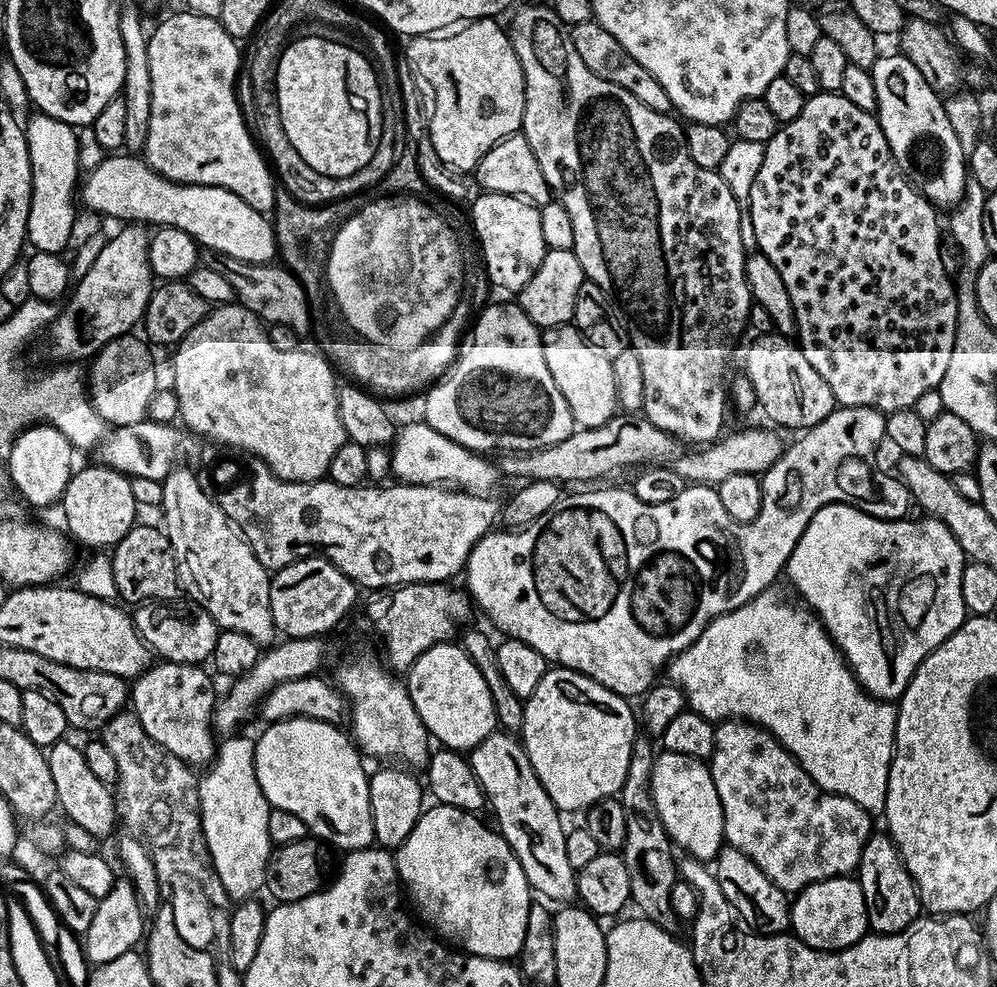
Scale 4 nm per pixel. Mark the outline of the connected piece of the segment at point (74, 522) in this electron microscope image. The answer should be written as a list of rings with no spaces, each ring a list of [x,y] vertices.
[[[95,466],[73,471],[70,482],[66,486],[62,503],[66,512],[66,532],[77,545],[85,544],[92,550],[108,550],[137,523],[136,508],[138,501],[134,498],[134,490],[129,477],[115,472],[112,468]]]

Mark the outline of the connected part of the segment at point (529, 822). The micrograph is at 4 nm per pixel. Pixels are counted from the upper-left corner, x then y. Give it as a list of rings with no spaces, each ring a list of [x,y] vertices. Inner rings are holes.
[[[508,730],[491,732],[467,753],[468,765],[474,770],[490,808],[492,804],[495,827],[518,858],[529,889],[537,897],[545,896],[540,897],[545,901],[575,901],[576,872],[566,859],[566,828],[560,825],[562,813],[550,794],[546,794],[542,782],[538,782],[523,743],[512,736],[515,735]]]

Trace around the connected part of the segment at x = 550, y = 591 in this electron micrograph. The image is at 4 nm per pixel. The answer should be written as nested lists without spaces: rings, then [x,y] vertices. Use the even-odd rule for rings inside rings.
[[[837,406],[833,408],[832,413],[826,418],[822,418],[822,422],[818,422],[812,428],[807,429],[803,434],[797,435],[800,436],[792,445],[790,443],[783,449],[783,455],[779,460],[774,462],[774,466],[770,466],[768,471],[763,473],[762,483],[764,485],[764,505],[762,510],[758,514],[758,518],[754,518],[754,522],[738,522],[737,520],[732,520],[730,514],[726,514],[726,510],[722,510],[722,498],[718,498],[715,487],[709,486],[707,484],[688,484],[682,490],[682,494],[678,494],[678,498],[670,498],[670,502],[658,502],[657,504],[647,504],[639,500],[632,491],[627,487],[624,488],[600,488],[597,492],[584,492],[588,490],[576,490],[576,493],[573,496],[565,495],[561,498],[557,504],[550,506],[550,510],[546,510],[546,514],[542,514],[542,518],[538,518],[534,522],[523,525],[519,530],[512,530],[516,532],[499,532],[499,530],[493,530],[486,535],[484,535],[479,542],[474,546],[474,550],[470,550],[468,555],[468,563],[465,564],[464,570],[462,573],[462,580],[465,580],[468,585],[466,585],[466,591],[475,607],[480,608],[497,624],[498,627],[504,631],[503,635],[505,637],[521,640],[526,642],[530,646],[534,646],[534,650],[538,650],[538,654],[542,654],[550,661],[553,665],[559,666],[561,668],[572,668],[576,672],[581,672],[583,676],[588,676],[594,682],[598,682],[602,686],[606,686],[614,694],[623,696],[625,698],[635,698],[643,697],[644,693],[648,691],[649,688],[653,687],[657,683],[658,677],[656,675],[661,675],[662,669],[667,665],[668,661],[672,659],[673,656],[678,655],[682,650],[686,650],[691,646],[691,644],[699,638],[702,634],[702,630],[706,630],[706,626],[712,620],[716,619],[717,616],[725,616],[726,613],[732,612],[738,606],[742,606],[746,602],[750,602],[754,597],[761,596],[762,593],[769,591],[773,587],[772,583],[776,579],[781,579],[782,573],[788,567],[788,559],[790,554],[794,550],[794,546],[798,546],[798,538],[802,538],[802,534],[806,530],[806,526],[810,522],[810,518],[814,518],[814,514],[820,509],[826,507],[828,504],[850,504],[857,513],[865,512],[868,516],[873,516],[873,521],[883,522],[886,520],[902,520],[909,515],[908,507],[911,509],[913,507],[914,501],[912,495],[908,492],[908,487],[904,484],[903,480],[899,478],[893,478],[893,480],[876,480],[876,472],[872,469],[872,459],[876,456],[876,451],[879,450],[880,444],[885,443],[884,431],[886,430],[886,415],[885,413],[879,412],[876,408],[871,408],[870,406],[850,406],[845,408],[843,406]]]

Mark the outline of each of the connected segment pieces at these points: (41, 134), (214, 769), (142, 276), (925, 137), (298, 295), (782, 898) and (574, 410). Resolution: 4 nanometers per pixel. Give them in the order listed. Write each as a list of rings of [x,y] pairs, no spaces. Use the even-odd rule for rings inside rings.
[[[37,111],[35,115],[27,117],[28,124],[26,120],[24,128],[32,167],[32,205],[26,240],[35,251],[60,254],[65,251],[63,248],[67,246],[72,227],[76,224],[78,181],[82,176],[78,132],[73,125],[50,118],[45,112]]]
[[[232,734],[219,741],[215,760],[203,773],[205,776],[201,775],[198,780],[200,785],[200,821],[206,838],[206,846],[210,858],[214,862],[219,861],[220,856],[224,856],[224,868],[222,867],[224,889],[229,901],[232,902],[255,897],[256,891],[261,891],[264,888],[266,866],[269,858],[272,857],[274,847],[268,829],[270,805],[266,794],[262,794],[262,786],[258,786],[258,774],[254,766],[256,742],[251,735],[249,737],[240,735]]]
[[[136,222],[121,228],[124,229],[117,236],[105,239],[98,258],[94,258],[94,266],[75,281],[67,297],[68,305],[57,311],[55,320],[46,329],[56,362],[91,361],[111,340],[129,335],[135,329],[132,327],[144,319],[154,287],[152,267],[148,265],[150,236]]]
[[[881,54],[872,63],[870,71],[876,91],[874,115],[880,121],[882,134],[886,134],[886,142],[890,146],[894,162],[900,167],[902,174],[911,182],[912,186],[918,189],[933,206],[941,206],[940,204],[956,206],[964,197],[970,175],[966,155],[946,116],[941,93],[935,92],[926,82],[926,78],[922,78],[922,74],[918,74],[918,66],[914,66],[914,62],[910,62],[910,58],[906,58],[903,54],[895,55]]]
[[[205,251],[202,256],[203,263],[210,270],[218,270],[226,282],[234,290],[236,300],[249,308],[255,316],[269,325],[285,324],[301,334],[307,333],[310,325],[310,309],[308,294],[304,287],[296,281],[296,277],[283,266],[270,264],[251,264],[242,262],[238,258],[230,258],[221,252]]]
[[[727,846],[721,848],[714,861],[714,871],[726,902],[730,902],[733,912],[753,933],[775,936],[789,931],[789,897],[781,888],[774,886],[774,882],[770,882],[770,878],[766,878],[766,874],[762,874],[762,870],[758,870],[758,866],[754,866],[754,862],[742,854],[742,850]]]
[[[574,326],[543,329],[542,339],[542,354],[546,354],[550,378],[554,378],[554,386],[558,386],[562,398],[566,398],[573,421],[581,428],[593,428],[602,426],[602,422],[617,415],[614,370],[610,357],[602,350],[590,346]]]

